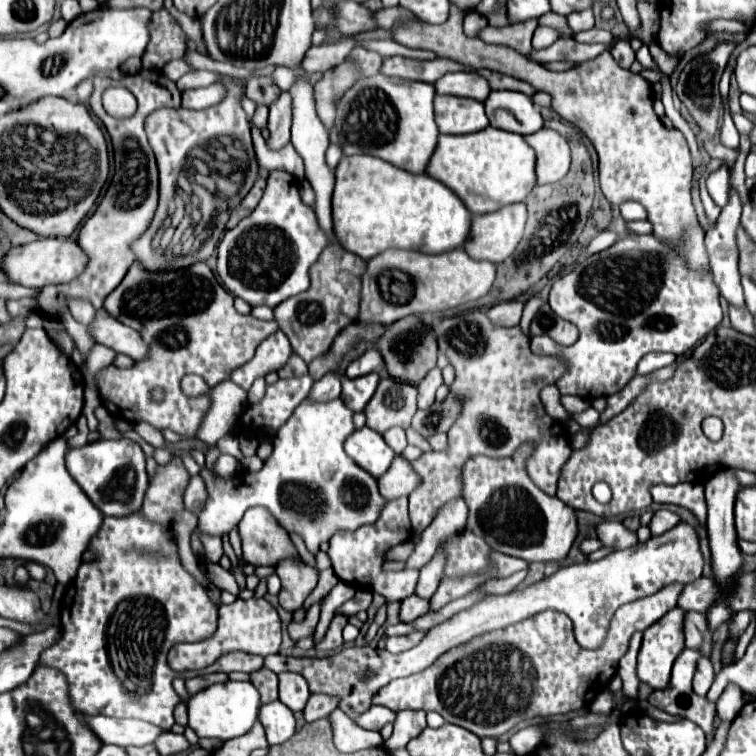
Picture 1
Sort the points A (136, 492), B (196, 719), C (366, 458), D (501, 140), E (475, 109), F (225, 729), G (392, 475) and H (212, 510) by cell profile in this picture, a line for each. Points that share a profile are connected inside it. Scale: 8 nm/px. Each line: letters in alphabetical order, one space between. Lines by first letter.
A
B F
C
D
E
G
H

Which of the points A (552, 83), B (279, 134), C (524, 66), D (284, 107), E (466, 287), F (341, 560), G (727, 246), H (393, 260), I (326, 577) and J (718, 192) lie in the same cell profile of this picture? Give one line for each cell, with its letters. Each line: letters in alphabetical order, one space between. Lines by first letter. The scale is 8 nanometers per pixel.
A C
B D
E H
F
G
I
J

